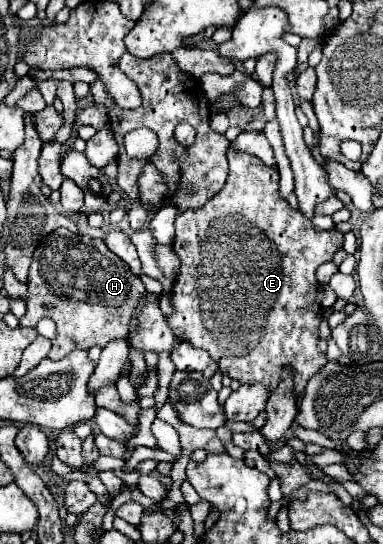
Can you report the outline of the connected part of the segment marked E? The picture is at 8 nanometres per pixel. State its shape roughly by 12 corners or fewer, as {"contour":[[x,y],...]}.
{"contour":[[258,156],[176,218],[166,316],[270,392],[326,366],[314,230]]}

